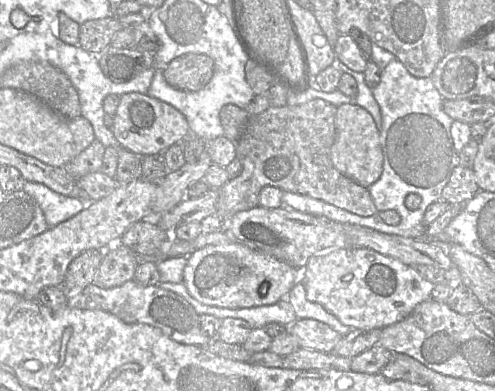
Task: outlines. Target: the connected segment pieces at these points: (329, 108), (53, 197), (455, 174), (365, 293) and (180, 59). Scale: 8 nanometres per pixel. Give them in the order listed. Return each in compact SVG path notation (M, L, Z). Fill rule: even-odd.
M317 98L295 106L269 107L261 114L249 117L245 131L236 142L236 158L241 162L242 171L218 190L214 217L225 222L238 212L258 206L259 193L266 186L321 200L361 217L374 215L376 207L368 189L342 175L332 163L336 111L337 107Z
M25 182L23 190L37 201L49 228L72 218L87 205L82 199L64 196L41 183Z
M456 166L444 186L441 199L449 204L465 204L479 191L473 169Z
M369 248L335 249L309 258L304 267L303 284L306 298L316 302L352 329L383 329L407 317L414 308L431 299L434 285L418 271L401 261L382 255Z
M186 53L174 58L169 64L155 63L156 69L163 69L165 81L173 88L197 92L211 80L214 61L201 53Z

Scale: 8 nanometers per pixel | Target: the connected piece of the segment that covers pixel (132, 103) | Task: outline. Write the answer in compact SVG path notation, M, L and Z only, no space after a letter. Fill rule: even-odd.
M140 93L120 96L112 132L122 148L142 157L163 154L172 145L181 143L190 133L185 117L177 109Z

